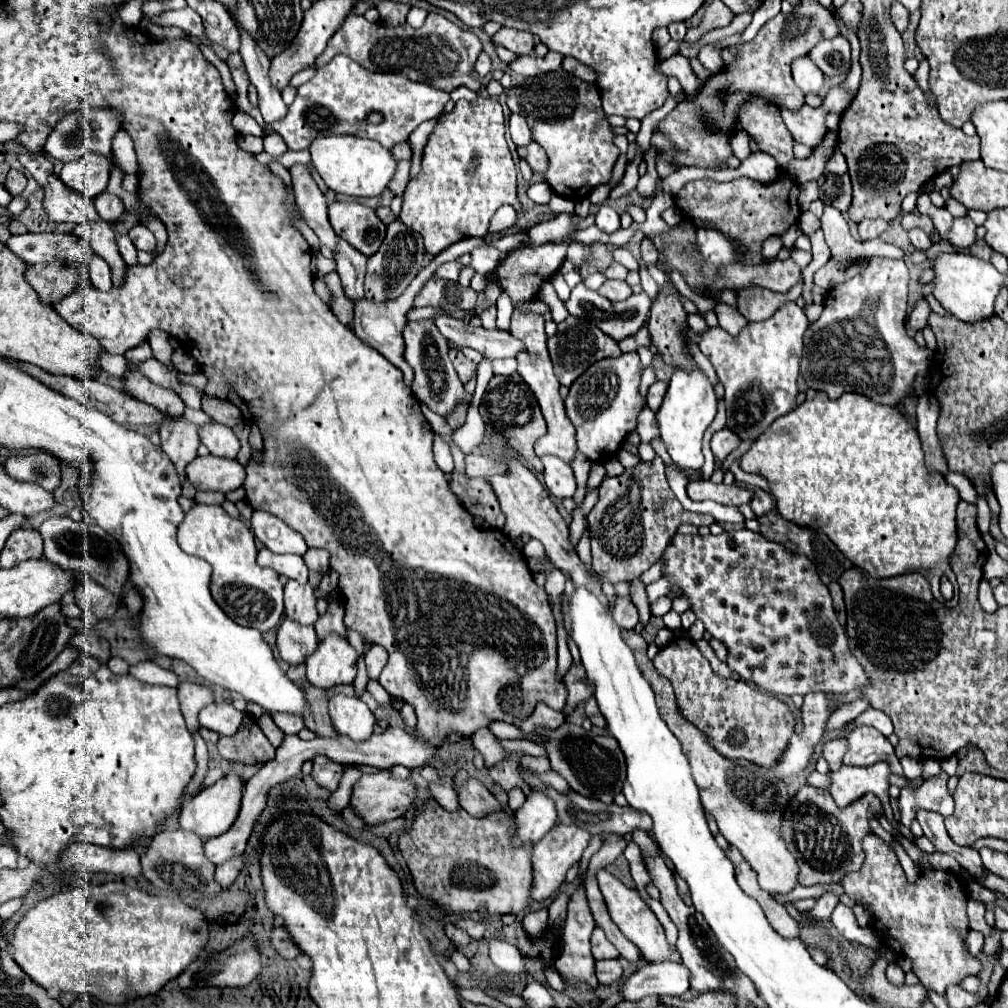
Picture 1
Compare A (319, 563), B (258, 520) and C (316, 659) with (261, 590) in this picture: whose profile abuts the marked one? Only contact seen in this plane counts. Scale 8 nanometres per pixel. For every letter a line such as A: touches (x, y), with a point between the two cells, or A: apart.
A: apart
B: touches (252, 533)
C: apart

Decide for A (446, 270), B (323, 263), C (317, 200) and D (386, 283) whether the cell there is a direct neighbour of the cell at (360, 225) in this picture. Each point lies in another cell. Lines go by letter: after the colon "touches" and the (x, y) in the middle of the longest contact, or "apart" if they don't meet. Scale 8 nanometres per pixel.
A: apart
B: apart
C: touches (330, 222)
D: touches (381, 244)

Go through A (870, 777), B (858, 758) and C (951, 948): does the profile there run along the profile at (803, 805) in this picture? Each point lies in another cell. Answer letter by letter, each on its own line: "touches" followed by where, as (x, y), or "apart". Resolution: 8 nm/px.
A: touches (856, 799)
B: apart
C: touches (863, 860)

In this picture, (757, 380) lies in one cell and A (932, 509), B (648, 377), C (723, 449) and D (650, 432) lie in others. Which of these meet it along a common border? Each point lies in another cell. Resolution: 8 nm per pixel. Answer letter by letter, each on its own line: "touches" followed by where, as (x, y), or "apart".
A: touches (774, 421)
B: apart
C: touches (734, 433)
D: apart

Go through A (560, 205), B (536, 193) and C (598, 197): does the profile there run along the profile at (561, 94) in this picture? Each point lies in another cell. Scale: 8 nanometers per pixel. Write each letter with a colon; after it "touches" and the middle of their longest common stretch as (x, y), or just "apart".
A: touches (564, 197)
B: touches (548, 184)
C: touches (596, 186)

